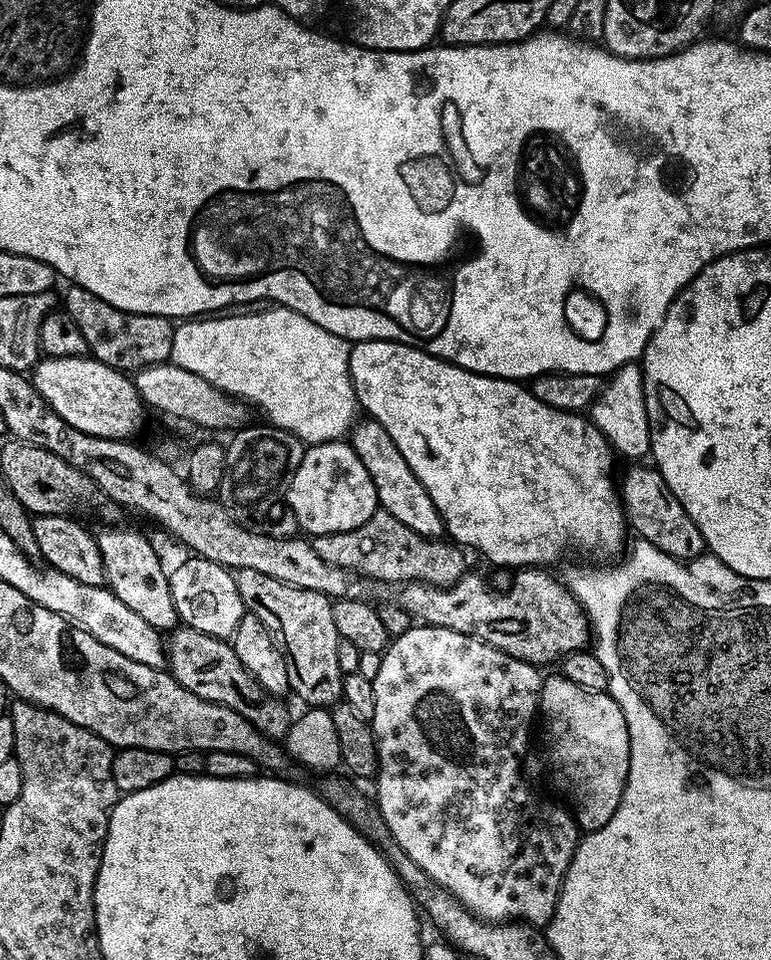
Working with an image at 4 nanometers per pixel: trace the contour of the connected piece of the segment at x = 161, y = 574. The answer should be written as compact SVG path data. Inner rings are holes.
M108 528L96 536L96 541L102 554L107 587L111 588L114 595L122 598L122 602L126 602L134 614L150 622L150 626L161 630L175 629L178 617L172 605L169 573L166 568L164 572L164 564L155 546L134 528Z

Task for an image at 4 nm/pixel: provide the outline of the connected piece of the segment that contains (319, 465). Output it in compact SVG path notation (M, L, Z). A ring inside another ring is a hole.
M331 440L305 447L302 462L288 483L286 508L294 514L297 529L315 538L362 526L362 522L377 512L378 501L374 482L370 474L366 474L366 466L362 466L362 458L358 458L351 443Z

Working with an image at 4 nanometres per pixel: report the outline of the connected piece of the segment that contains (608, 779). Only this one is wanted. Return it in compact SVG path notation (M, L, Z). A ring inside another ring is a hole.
M556 674L540 685L538 716L542 728L544 724L544 768L549 782L565 796L585 833L602 830L622 802L630 770L630 734L618 702L607 692L582 690Z

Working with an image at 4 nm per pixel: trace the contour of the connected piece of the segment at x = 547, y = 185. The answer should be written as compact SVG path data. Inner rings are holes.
M530 130L524 132L524 140L520 140L520 148L516 151L516 172L512 172L512 196L516 196L516 208L536 228L544 228L544 232L563 234L572 228L576 216L580 216L580 208L584 208L584 196L588 196L588 180L584 180L584 168L580 168L580 156L570 146L566 146L564 136L555 130Z

